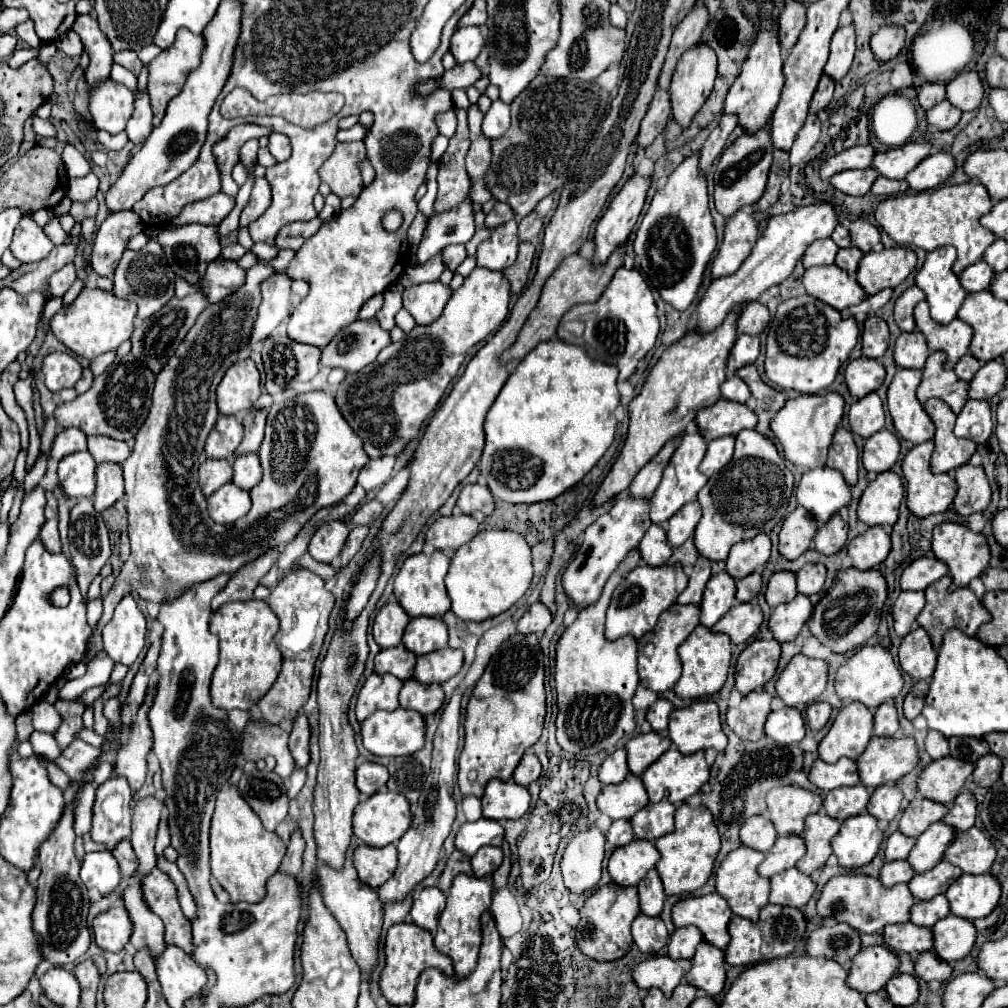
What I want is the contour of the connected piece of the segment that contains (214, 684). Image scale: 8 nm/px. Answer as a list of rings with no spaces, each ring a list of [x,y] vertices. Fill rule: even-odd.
[[[263,600],[229,602],[211,616],[211,632],[219,638],[219,664],[211,680],[211,702],[223,710],[249,710],[277,680],[281,652],[275,644],[279,620]]]

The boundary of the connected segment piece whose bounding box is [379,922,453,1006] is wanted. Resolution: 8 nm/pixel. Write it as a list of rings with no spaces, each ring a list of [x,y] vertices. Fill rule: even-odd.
[[[401,922],[401,924],[393,924],[387,932],[387,940],[385,940],[385,968],[381,972],[381,992],[383,996],[395,1004],[395,1006],[413,1006],[413,998],[415,998],[415,984],[419,974],[427,968],[427,966],[451,966],[451,974],[453,974],[453,962],[449,960],[449,956],[441,954],[435,944],[433,944],[433,934],[419,928],[413,922]]]

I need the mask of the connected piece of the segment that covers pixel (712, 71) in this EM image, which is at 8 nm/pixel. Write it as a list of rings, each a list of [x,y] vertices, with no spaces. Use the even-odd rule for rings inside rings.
[[[697,44],[693,50],[685,52],[683,58],[679,60],[679,64],[675,68],[675,74],[673,74],[673,80],[671,80],[669,94],[671,94],[673,118],[677,120],[677,124],[681,128],[689,128],[693,116],[699,112],[699,108],[709,98],[709,94],[713,90],[715,74],[717,74],[717,58],[715,58],[715,52],[705,44]]]

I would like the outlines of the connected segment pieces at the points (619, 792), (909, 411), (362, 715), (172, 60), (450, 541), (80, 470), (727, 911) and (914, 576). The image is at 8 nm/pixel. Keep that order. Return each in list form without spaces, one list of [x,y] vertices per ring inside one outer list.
[[[629,774],[621,784],[603,786],[601,794],[597,796],[597,808],[607,814],[611,820],[631,820],[637,810],[647,806],[647,792],[643,780],[635,774]]]
[[[899,368],[887,390],[889,392],[887,404],[895,430],[913,444],[933,440],[935,436],[935,426],[915,396],[921,378],[923,374],[917,370]]]
[[[371,674],[357,698],[357,720],[363,722],[369,714],[377,710],[395,710],[399,708],[399,690],[401,690],[401,680],[391,676],[391,674]]]
[[[181,28],[177,32],[177,38],[175,42],[163,50],[147,68],[149,68],[149,84],[147,84],[147,90],[149,90],[149,96],[151,96],[151,106],[153,106],[153,126],[159,126],[161,120],[163,120],[163,114],[165,114],[165,108],[169,104],[171,98],[175,98],[181,88],[185,86],[187,82],[187,76],[191,74],[191,70],[195,70],[199,64],[201,64],[201,50],[205,46],[203,42],[203,34],[193,34],[185,28]]]
[[[441,516],[427,530],[427,542],[437,550],[457,550],[471,542],[479,532],[479,522],[473,516]]]
[[[87,450],[61,458],[57,474],[63,492],[73,498],[91,498],[95,492],[95,466],[97,464]]]
[[[717,892],[677,902],[673,906],[671,916],[673,916],[673,924],[677,928],[697,926],[709,944],[713,944],[721,950],[725,950],[729,946],[727,924],[733,914],[731,914],[731,908],[727,906],[727,902]]]
[[[921,556],[913,560],[901,574],[901,590],[925,590],[931,582],[945,576],[949,570],[937,558]]]

